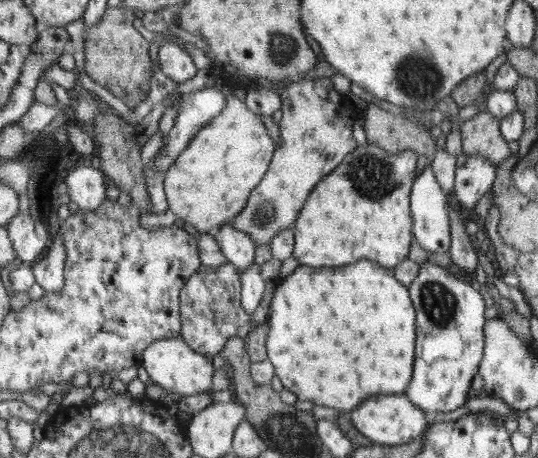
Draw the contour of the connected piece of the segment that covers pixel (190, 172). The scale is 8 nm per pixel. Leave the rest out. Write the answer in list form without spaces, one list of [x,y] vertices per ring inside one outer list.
[[[228,98],[228,106],[200,130],[168,169],[165,193],[171,212],[198,234],[231,223],[269,172],[276,145],[260,114],[254,114],[240,98]]]

